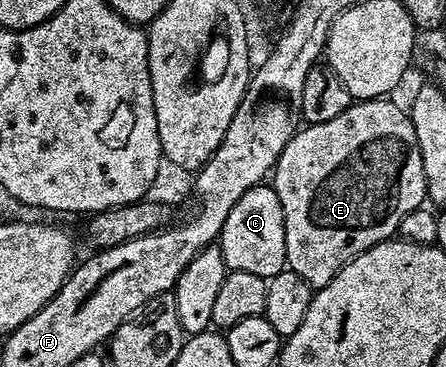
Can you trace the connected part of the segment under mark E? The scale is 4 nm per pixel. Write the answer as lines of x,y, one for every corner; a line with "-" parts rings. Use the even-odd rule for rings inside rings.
375,99
372,101
358,101
352,103
336,119
328,119
328,123
316,123
306,125
295,132
294,137
284,147
280,159
274,164
272,170
272,187
276,191
276,199
280,199
280,207
284,215
284,247
286,248
286,263
300,279
307,281
311,290
317,291
324,288
329,281
341,271
342,268
358,253
365,249
371,249
376,243
389,241
395,236
394,233
402,225
402,220
409,213
414,213
421,207
422,201
427,200
426,180
424,179
424,163
420,159
420,147
414,144
414,128
410,122
410,114
405,108
402,109
394,99
-
346,137
354,145
346,145

